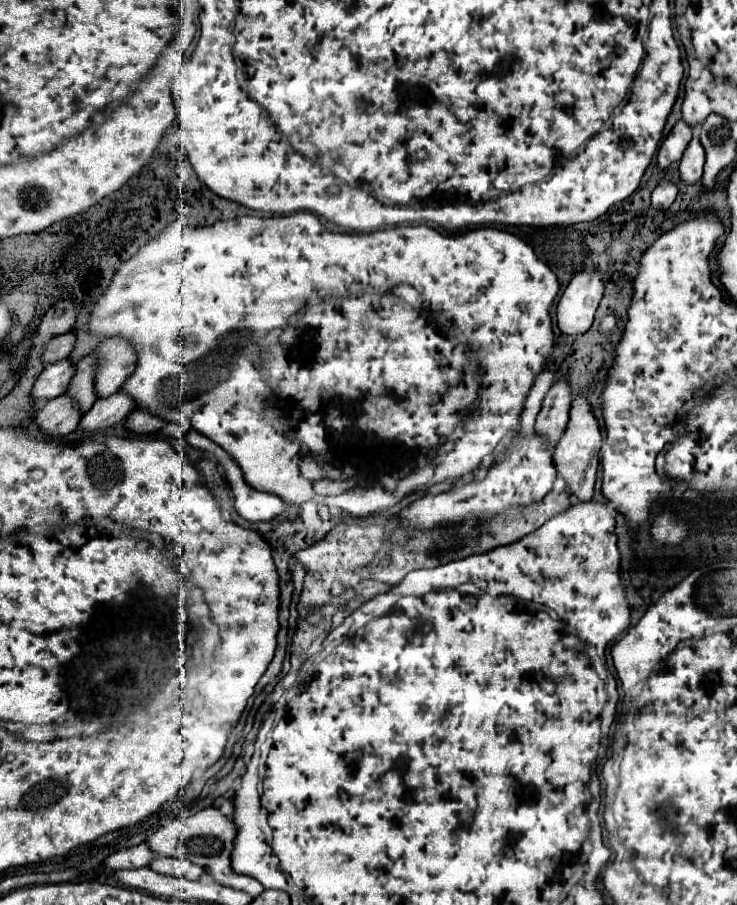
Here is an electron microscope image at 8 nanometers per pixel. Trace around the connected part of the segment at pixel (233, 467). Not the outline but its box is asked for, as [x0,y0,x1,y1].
[187,429,287,523]

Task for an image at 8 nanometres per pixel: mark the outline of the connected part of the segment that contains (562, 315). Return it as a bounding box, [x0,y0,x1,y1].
[557,269,603,335]

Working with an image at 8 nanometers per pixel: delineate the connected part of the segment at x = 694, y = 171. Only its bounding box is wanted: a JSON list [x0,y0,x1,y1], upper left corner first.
[679,135,705,183]

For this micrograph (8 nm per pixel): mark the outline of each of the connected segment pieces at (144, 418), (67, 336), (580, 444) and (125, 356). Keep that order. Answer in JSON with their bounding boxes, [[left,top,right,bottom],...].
[[127,407,167,433],[43,333,75,365],[555,393,603,501],[95,337,137,397]]

